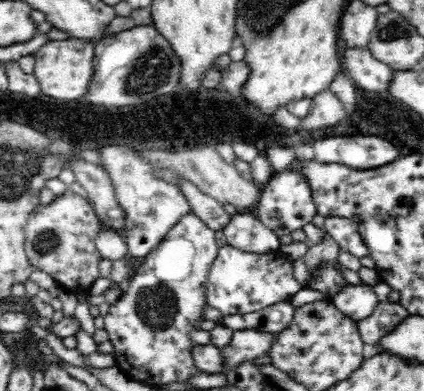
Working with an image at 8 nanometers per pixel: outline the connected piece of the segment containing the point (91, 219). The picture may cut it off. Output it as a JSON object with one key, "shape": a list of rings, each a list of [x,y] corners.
{"shape":[[[70,188],[48,205],[41,203],[27,216],[23,228],[25,252],[30,263],[49,273],[65,288],[86,290],[100,277],[101,253],[95,246],[95,237],[102,223],[89,200],[77,195]]]}

